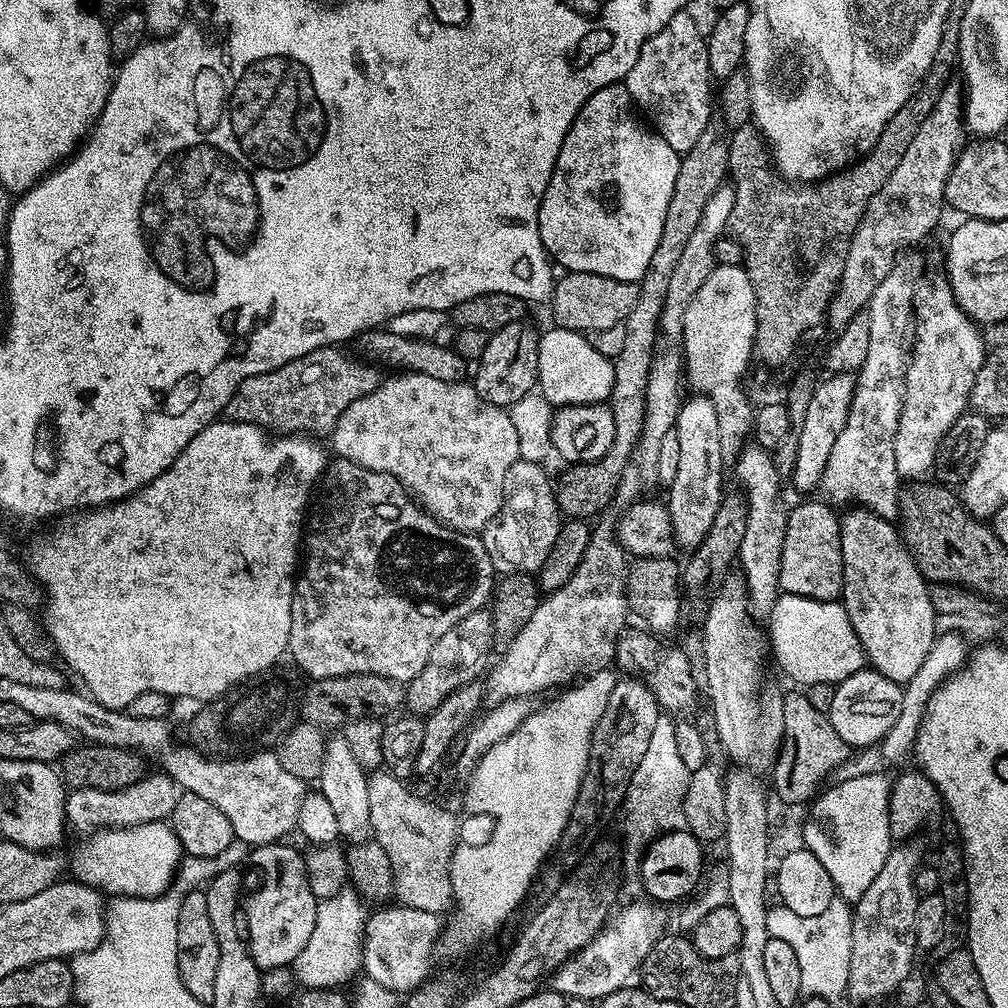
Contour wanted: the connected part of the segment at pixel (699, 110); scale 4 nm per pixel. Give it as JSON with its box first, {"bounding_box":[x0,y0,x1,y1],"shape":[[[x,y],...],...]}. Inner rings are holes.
{"bounding_box":[626,10,714,154],"shape":[[[685,10],[674,14],[674,18],[670,18],[662,30],[658,30],[658,34],[649,38],[638,54],[638,62],[634,62],[626,77],[626,87],[632,95],[633,105],[648,115],[647,123],[662,139],[670,142],[674,151],[681,154],[688,152],[690,146],[694,146],[694,142],[698,142],[698,138],[709,131],[708,119],[712,116],[712,104],[714,108],[714,84],[708,75],[706,38],[696,29],[697,17],[692,17],[690,13]]]}

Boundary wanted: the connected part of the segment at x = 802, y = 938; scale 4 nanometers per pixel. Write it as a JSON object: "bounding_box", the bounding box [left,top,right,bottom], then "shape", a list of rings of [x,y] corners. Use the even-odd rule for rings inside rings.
{"bounding_box":[766,899,852,998],"shape":[[[834,899],[822,914],[810,918],[802,918],[802,914],[794,914],[783,906],[769,908],[766,930],[769,937],[782,938],[782,942],[793,948],[798,957],[798,967],[802,970],[803,991],[808,996],[837,998],[845,995],[852,949],[852,908],[849,901]]]}

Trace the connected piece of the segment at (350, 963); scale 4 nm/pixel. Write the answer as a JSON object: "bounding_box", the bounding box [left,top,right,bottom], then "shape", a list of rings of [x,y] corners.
{"bounding_box":[292,890,368,988],"shape":[[[343,890],[317,903],[314,931],[292,965],[297,981],[304,988],[340,988],[361,973],[361,946],[368,917],[368,910],[364,907],[362,896],[352,890]]]}

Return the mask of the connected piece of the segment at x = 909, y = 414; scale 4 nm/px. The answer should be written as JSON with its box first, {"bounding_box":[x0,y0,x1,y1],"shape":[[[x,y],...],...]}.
{"bounding_box":[894,282,986,482],"shape":[[[940,282],[937,288],[923,293],[918,304],[918,319],[914,324],[914,339],[910,344],[910,359],[904,369],[904,401],[900,411],[900,425],[894,434],[894,458],[898,474],[908,482],[920,482],[936,467],[936,451],[944,435],[951,430],[954,422],[965,415],[972,396],[974,378],[984,364],[986,347],[980,337],[981,329],[956,304],[952,289]]]}

